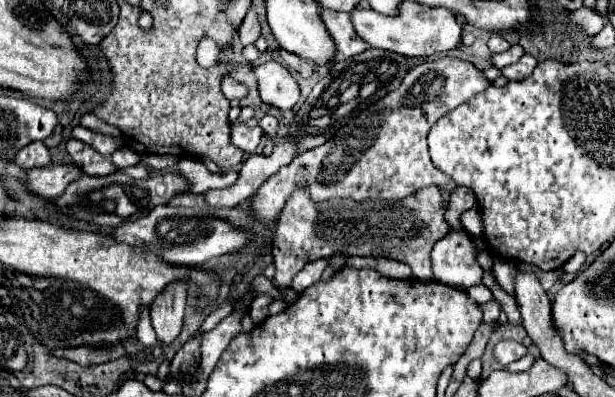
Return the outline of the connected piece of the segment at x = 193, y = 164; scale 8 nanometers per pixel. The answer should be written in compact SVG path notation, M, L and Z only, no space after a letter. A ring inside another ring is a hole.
M182 158L178 164L176 164L176 172L180 178L186 180L188 188L192 194L202 194L204 190L210 190L210 188L224 188L224 186L230 186L230 182L236 182L238 178L238 168L226 172L224 176L216 176L212 174L208 168L204 168L202 162L196 162L196 160L186 160Z

